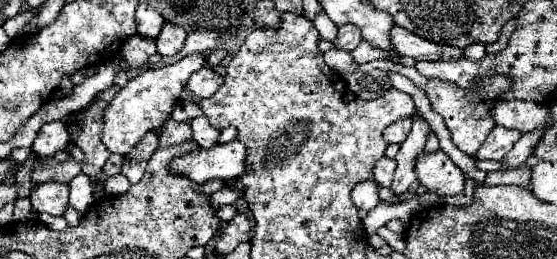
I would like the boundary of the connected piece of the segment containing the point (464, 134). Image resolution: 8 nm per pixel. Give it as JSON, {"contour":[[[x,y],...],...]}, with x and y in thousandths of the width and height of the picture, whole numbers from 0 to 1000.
{"contour":[[[883,297],[883,305],[865,305],[862,336],[855,336],[855,351],[840,351],[840,344],[826,344],[804,313],[790,313],[790,305],[772,305],[765,328],[765,367],[776,398],[776,421],[797,459],[811,544],[822,575],[829,575],[840,598],[855,598],[858,568],[869,552],[869,537],[876,529],[876,514],[890,490],[883,452],[880,452],[880,421],[883,405],[894,390],[887,375],[894,375],[898,351],[908,351],[912,328],[912,297]]]}

